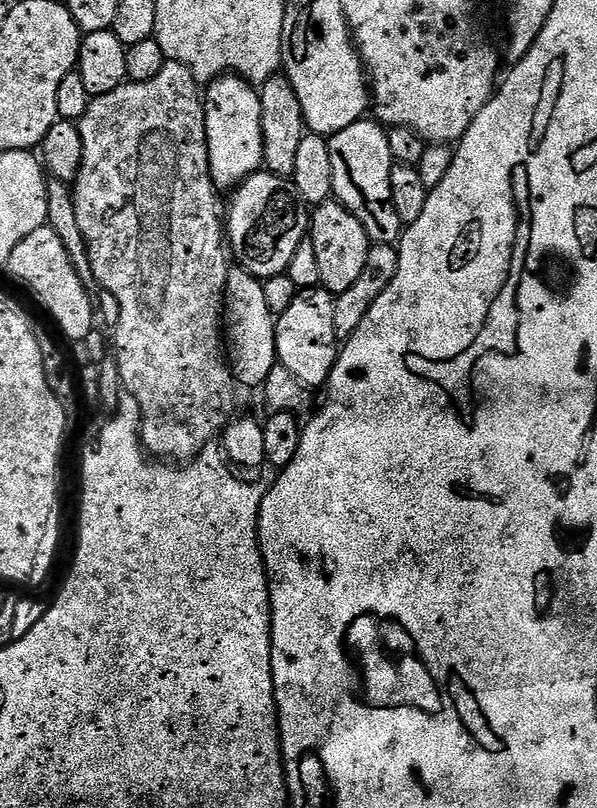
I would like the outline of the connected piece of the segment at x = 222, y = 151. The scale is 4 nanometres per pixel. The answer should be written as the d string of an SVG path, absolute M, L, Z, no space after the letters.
M225 74L211 81L206 88L204 121L212 180L217 189L243 185L252 173L261 171L264 163L262 106L260 93L253 85L235 74Z

